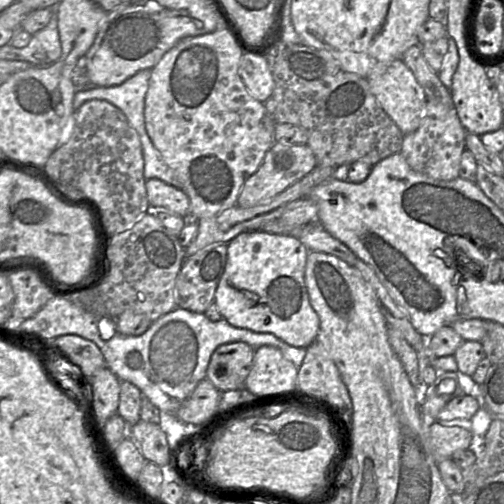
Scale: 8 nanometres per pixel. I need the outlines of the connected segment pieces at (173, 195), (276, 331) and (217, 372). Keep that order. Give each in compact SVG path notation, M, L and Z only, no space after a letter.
M155 178L146 180L145 186L153 214L167 212L181 217L189 215L189 198L181 189Z
M251 230L227 243L224 271L214 303L230 325L271 333L293 347L308 348L319 332L319 317L310 305L304 281L308 249L297 236Z
M244 342L220 345L210 358L206 378L220 391L241 389L251 370L255 349Z

